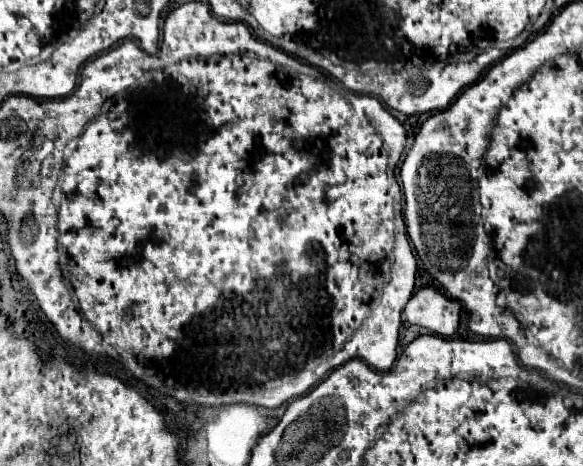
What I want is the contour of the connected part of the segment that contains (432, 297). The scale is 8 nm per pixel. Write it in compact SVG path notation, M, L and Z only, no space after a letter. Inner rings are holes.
M422 288L406 304L404 316L410 324L452 336L460 322L460 304L436 288Z

